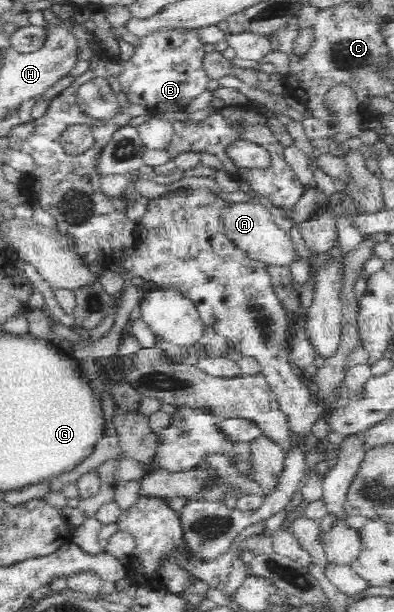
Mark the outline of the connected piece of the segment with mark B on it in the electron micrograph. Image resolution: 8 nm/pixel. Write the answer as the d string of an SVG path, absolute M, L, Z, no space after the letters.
M163 27L139 38L131 59L117 62L117 82L129 105L143 106L149 112L185 110L204 89L210 77L204 69L207 51L197 30L190 27Z

